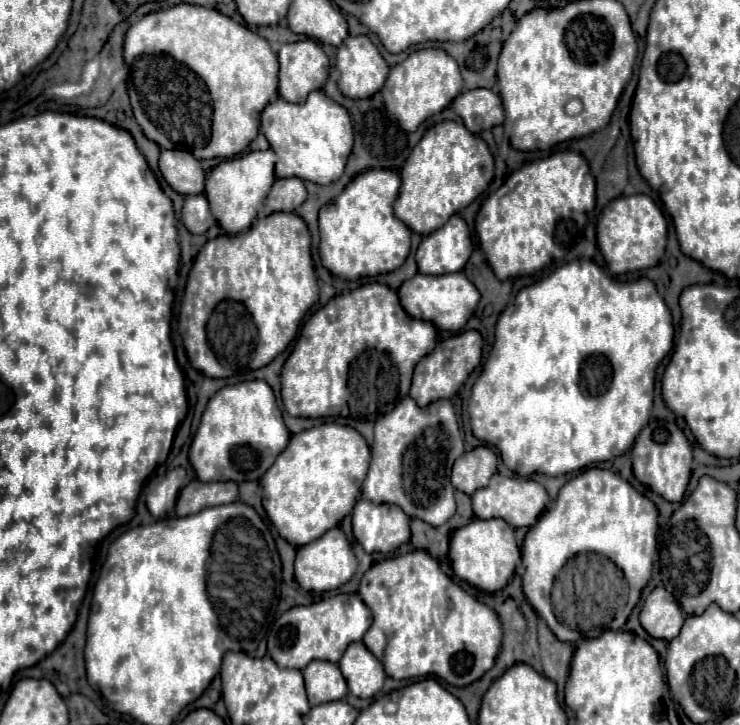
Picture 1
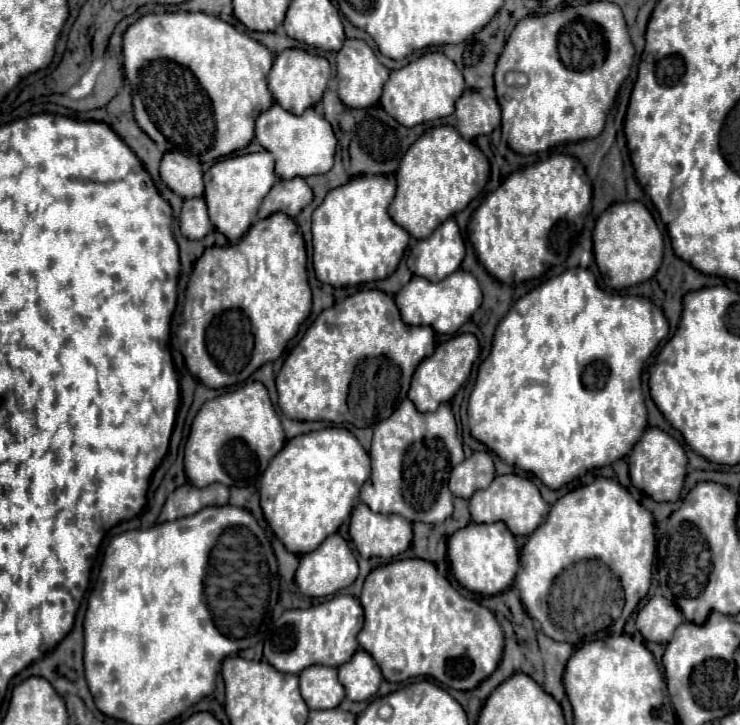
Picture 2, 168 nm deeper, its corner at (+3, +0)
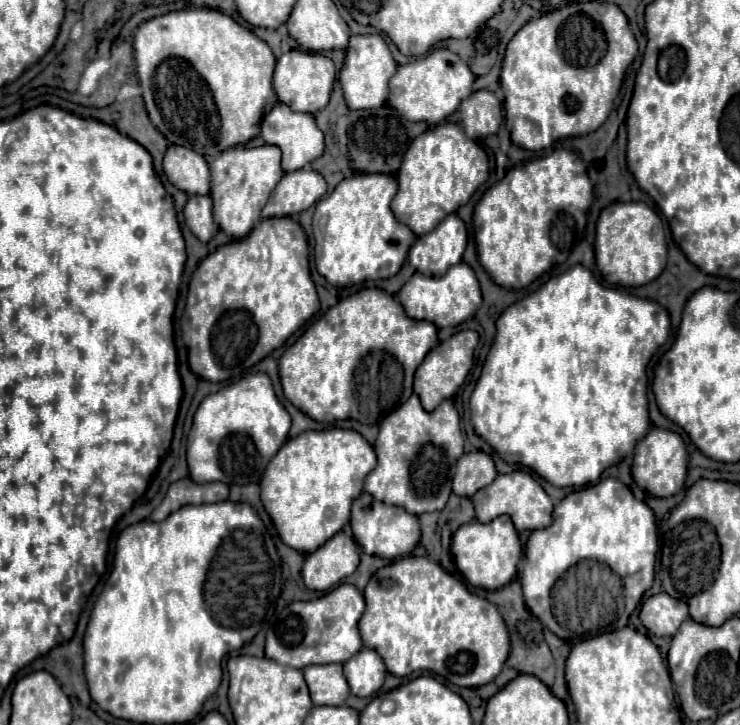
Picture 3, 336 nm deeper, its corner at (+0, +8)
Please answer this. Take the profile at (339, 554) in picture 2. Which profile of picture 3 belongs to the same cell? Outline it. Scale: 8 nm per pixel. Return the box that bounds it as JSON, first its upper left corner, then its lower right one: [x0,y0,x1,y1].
[302,532,360,590]

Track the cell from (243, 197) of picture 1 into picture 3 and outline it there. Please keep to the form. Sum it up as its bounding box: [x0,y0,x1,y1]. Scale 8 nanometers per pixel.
[210,144,284,238]

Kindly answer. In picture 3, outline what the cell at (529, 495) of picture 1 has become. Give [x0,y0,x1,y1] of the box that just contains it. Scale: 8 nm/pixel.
[472,472,552,532]

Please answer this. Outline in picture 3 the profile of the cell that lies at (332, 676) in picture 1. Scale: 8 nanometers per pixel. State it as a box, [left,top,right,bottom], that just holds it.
[302,664,350,704]

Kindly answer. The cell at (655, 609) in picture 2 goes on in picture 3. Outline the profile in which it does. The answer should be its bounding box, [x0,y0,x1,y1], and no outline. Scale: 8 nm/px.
[640,592,688,636]

